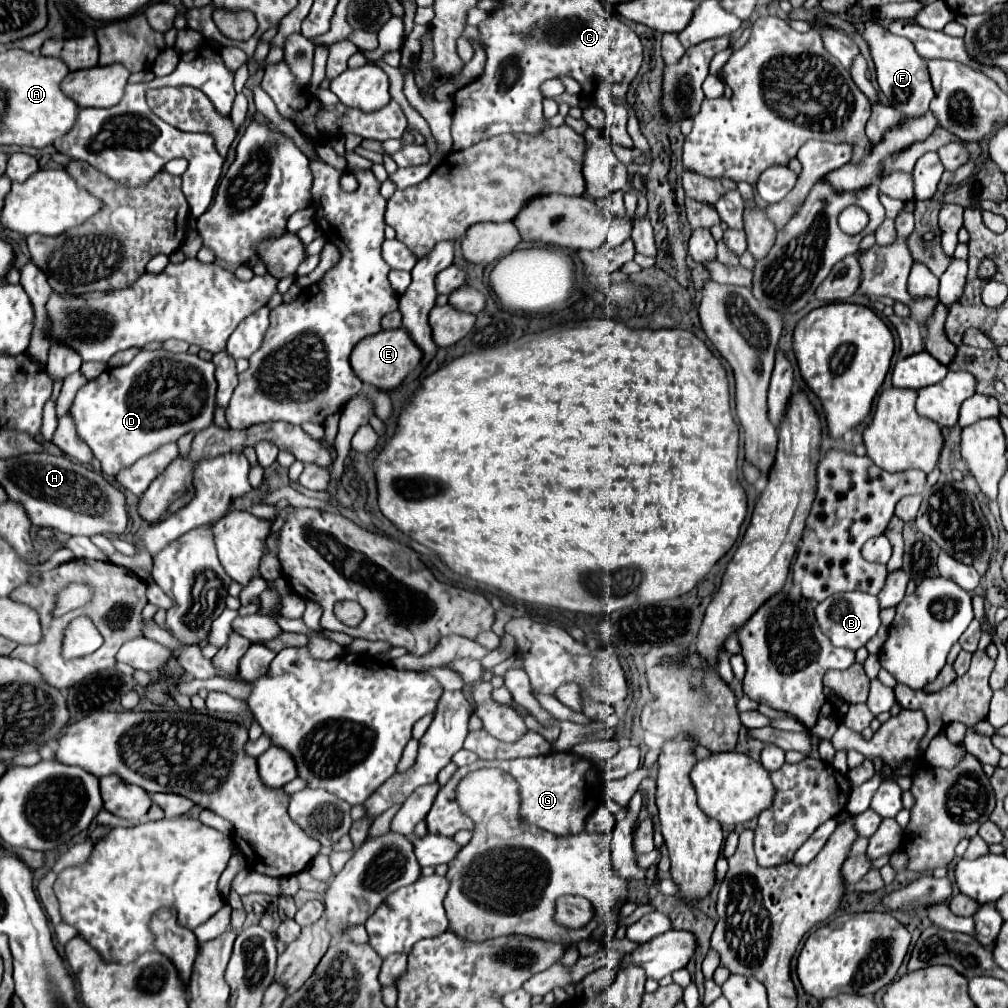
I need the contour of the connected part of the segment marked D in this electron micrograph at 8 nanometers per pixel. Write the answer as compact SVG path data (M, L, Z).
M142 349L128 365L110 367L102 375L80 387L70 413L76 421L80 439L88 443L94 457L102 463L104 475L114 477L120 469L132 465L140 457L156 451L158 447L170 441L178 441L184 433L188 431L198 433L210 427L214 405L216 405L216 379L212 361L204 361L192 353Z

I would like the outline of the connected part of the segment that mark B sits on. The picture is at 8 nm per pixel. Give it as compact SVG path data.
M846 591L846 593L834 593L826 601L818 603L816 607L816 621L822 629L822 633L832 641L834 647L848 647L852 651L864 647L878 631L880 627L880 607L878 599L874 595L862 593L862 591Z

